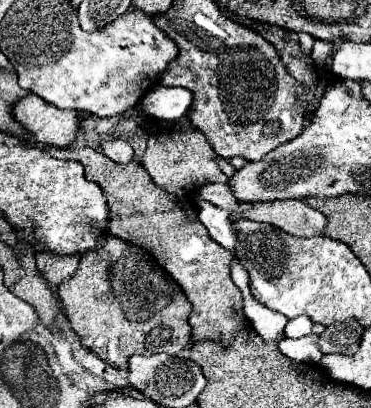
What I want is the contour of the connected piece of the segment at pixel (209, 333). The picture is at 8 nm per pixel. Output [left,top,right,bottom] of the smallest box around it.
[50,148,248,348]

